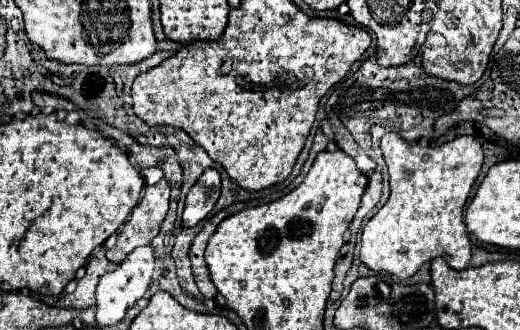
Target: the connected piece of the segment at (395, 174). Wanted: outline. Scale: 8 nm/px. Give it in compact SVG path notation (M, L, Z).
M386 133L382 137L382 153L388 165L390 173L390 197L384 203L384 207L366 223L362 231L362 247L360 247L360 261L374 271L384 271L390 275L396 275L400 279L412 277L424 263L432 261L434 257L442 257L456 269L466 269L470 261L470 237L462 219L462 211L466 205L466 199L470 195L470 189L480 175L484 151L482 145L470 137L462 135L456 137L450 143L444 143L440 147L418 147L408 149L408 141L404 141L398 133Z

